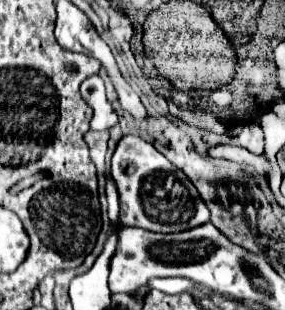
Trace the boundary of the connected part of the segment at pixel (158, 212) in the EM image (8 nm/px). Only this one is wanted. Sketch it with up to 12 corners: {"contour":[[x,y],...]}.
{"contour":[[121,137],[119,223],[179,233],[211,217],[143,137]]}

